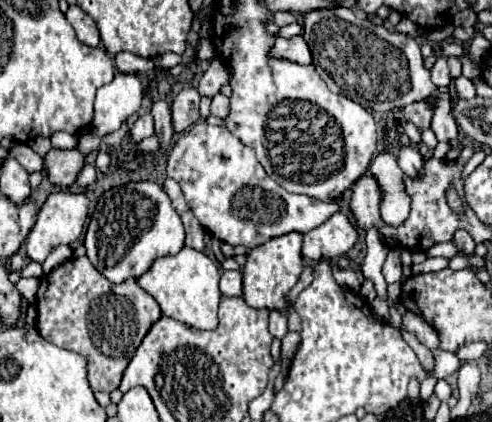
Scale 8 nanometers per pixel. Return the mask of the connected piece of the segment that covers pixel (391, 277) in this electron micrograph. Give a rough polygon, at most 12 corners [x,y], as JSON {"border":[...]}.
{"border":[[401,248],[389,250],[383,264],[387,284],[401,280]]}

